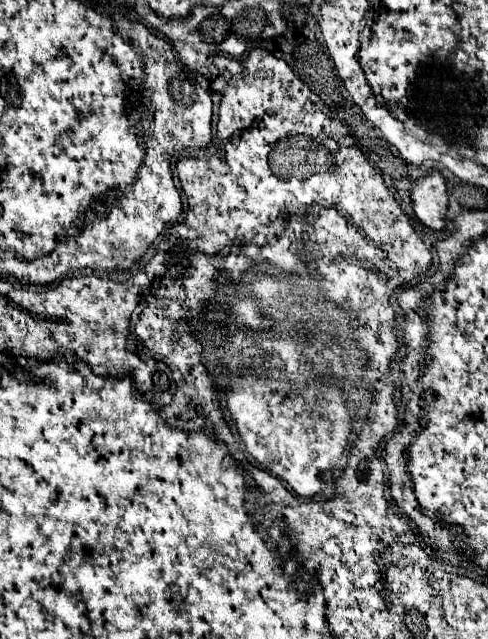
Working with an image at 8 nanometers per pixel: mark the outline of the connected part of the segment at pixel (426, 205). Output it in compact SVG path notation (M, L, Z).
M432 172L412 184L412 202L414 212L422 224L426 224L432 230L446 228L448 188L440 172Z

